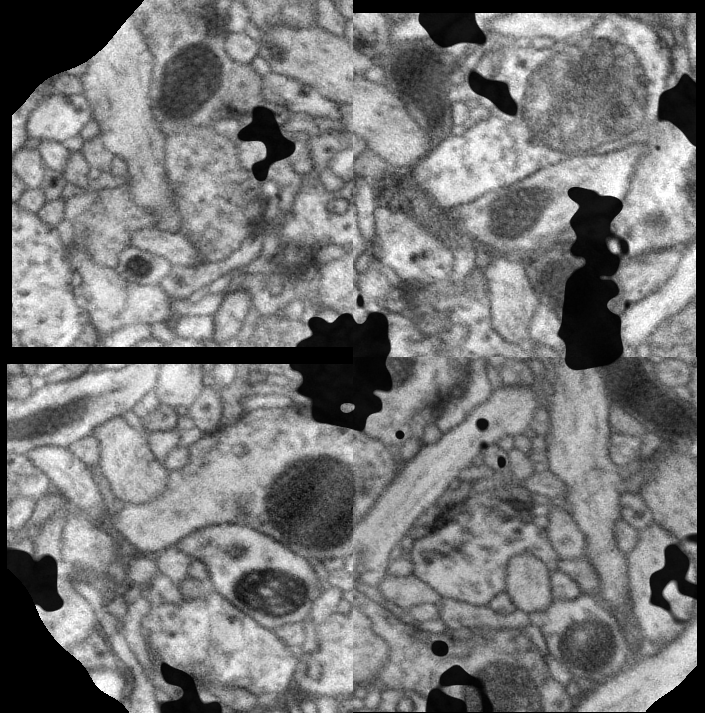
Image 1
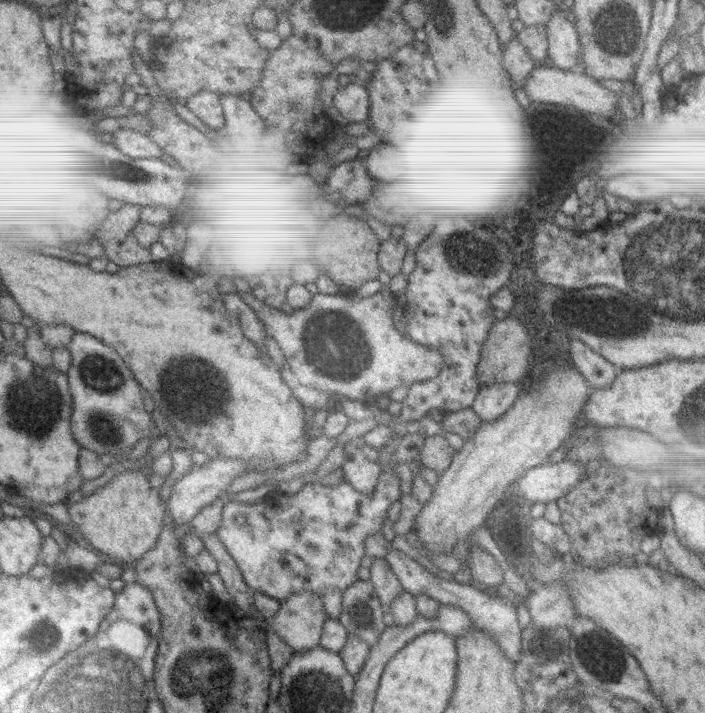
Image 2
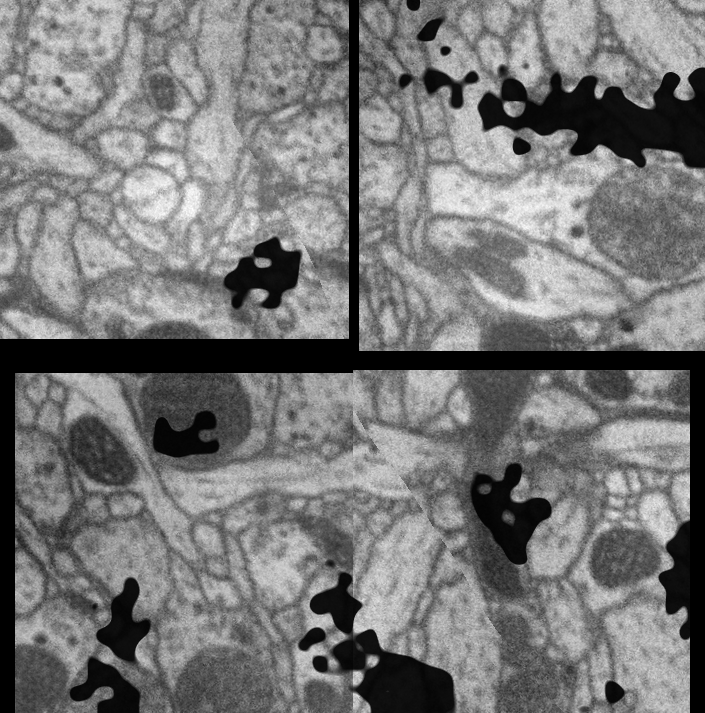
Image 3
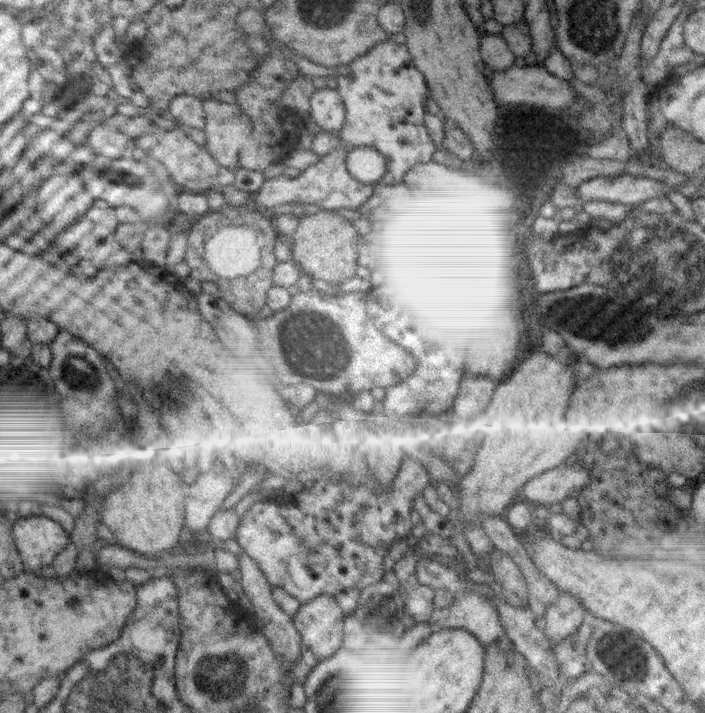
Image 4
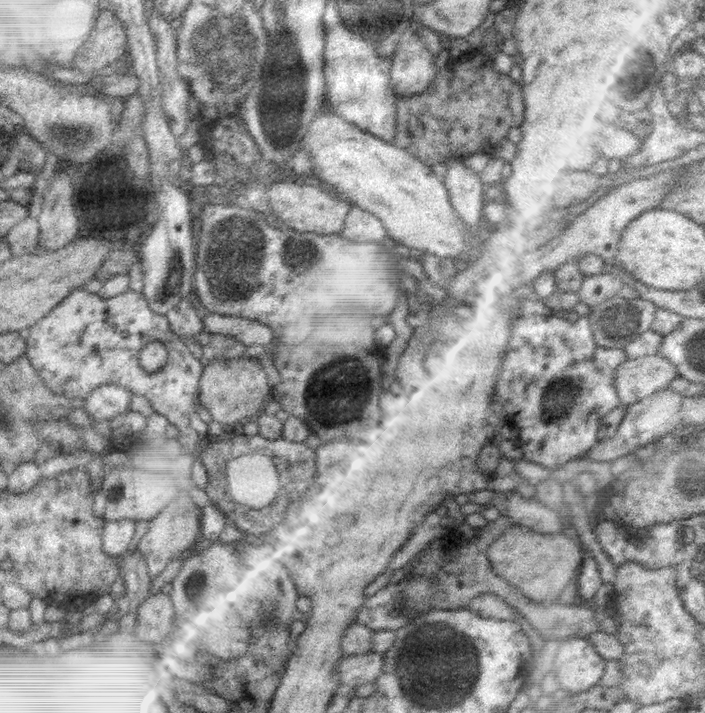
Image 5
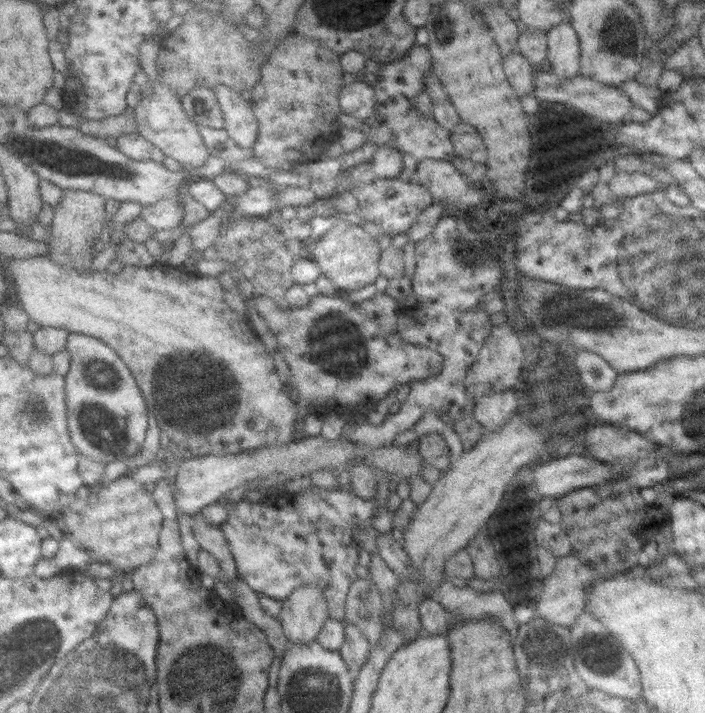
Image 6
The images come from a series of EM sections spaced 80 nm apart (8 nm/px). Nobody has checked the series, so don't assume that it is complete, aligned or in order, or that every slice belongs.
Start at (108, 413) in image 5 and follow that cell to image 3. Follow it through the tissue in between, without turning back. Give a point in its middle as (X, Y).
(324, 46)

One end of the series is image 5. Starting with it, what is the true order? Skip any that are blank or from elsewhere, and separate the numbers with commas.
5, 4, 2, 6, 1, 3

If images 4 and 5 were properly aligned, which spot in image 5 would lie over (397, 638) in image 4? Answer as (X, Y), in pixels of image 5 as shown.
(640, 302)

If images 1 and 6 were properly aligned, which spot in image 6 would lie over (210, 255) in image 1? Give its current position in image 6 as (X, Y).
(260, 145)

